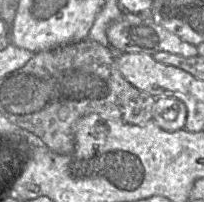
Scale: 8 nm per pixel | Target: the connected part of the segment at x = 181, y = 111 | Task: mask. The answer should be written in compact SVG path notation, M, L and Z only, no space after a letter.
M168 96L155 97L152 120L165 131L173 132L185 127L187 107L184 102Z

